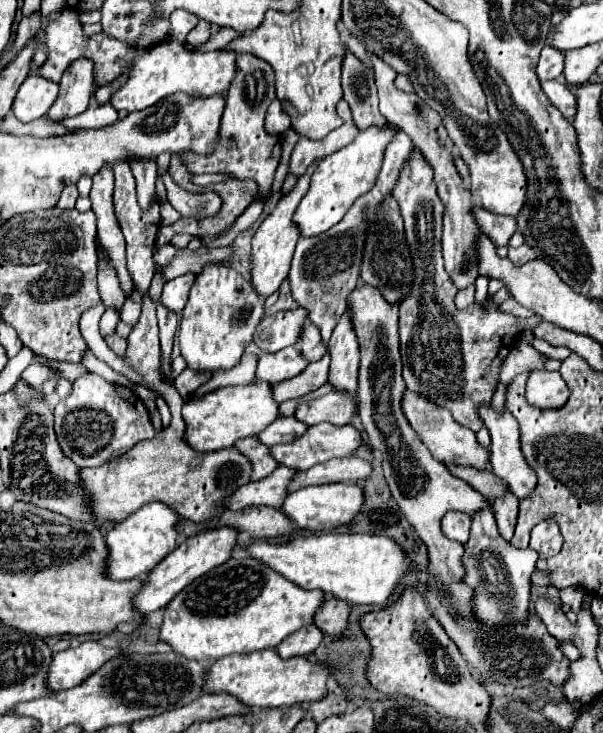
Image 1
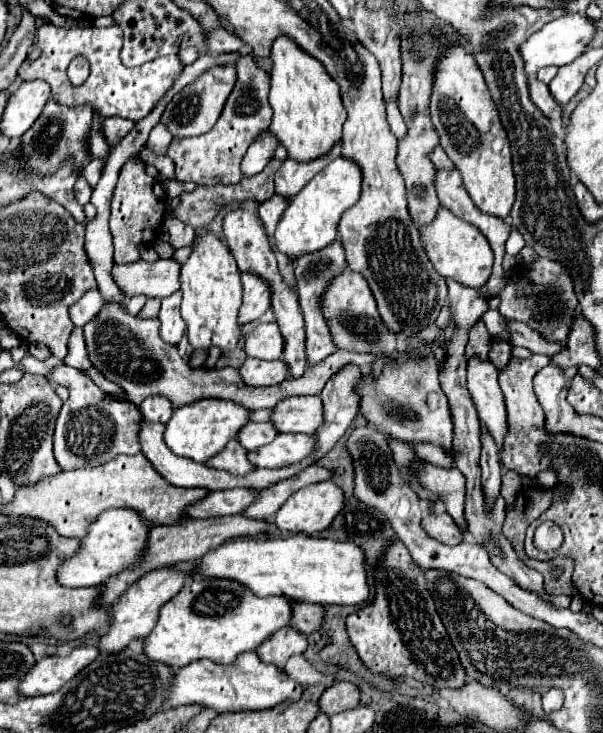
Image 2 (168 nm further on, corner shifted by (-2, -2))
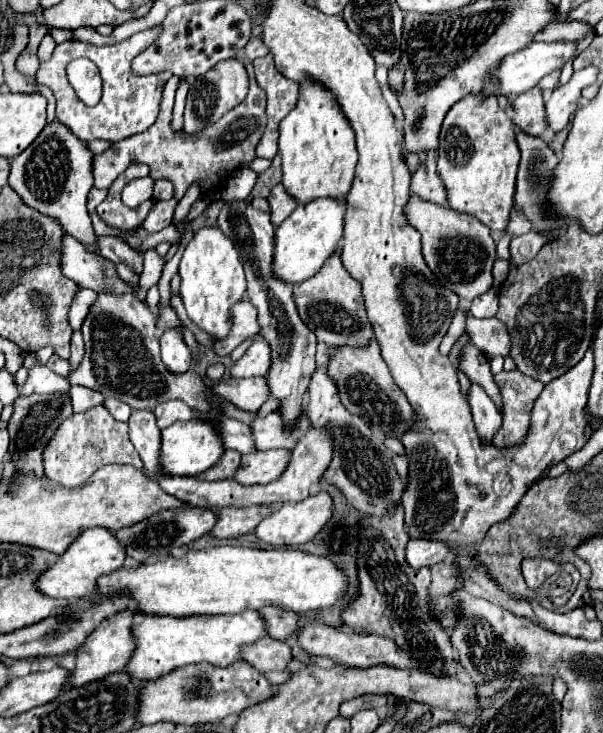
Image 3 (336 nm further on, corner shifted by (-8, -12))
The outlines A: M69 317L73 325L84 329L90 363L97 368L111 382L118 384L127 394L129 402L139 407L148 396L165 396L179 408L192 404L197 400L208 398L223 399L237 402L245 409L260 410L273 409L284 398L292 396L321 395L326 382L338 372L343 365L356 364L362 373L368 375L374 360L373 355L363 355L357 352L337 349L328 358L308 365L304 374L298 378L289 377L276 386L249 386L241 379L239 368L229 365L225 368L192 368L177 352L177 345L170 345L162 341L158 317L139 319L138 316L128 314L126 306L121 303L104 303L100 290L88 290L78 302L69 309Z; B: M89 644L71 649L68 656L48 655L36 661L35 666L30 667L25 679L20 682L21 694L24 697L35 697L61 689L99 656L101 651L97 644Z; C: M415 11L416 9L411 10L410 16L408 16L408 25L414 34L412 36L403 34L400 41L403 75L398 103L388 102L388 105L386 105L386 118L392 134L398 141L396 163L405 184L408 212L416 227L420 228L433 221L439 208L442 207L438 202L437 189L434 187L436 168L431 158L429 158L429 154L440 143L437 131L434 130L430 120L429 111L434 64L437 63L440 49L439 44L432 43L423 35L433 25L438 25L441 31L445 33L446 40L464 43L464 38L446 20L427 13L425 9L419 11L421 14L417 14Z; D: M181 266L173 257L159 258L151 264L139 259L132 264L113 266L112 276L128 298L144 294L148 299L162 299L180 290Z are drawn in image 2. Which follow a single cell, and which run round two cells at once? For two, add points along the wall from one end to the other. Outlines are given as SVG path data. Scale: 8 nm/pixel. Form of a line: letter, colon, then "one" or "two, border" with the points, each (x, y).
A: two, border (104, 303), (84, 325), (84, 328)
B: one
C: two, border (398, 103), (398, 110), (407, 129), (404, 136), (398, 141)
D: one

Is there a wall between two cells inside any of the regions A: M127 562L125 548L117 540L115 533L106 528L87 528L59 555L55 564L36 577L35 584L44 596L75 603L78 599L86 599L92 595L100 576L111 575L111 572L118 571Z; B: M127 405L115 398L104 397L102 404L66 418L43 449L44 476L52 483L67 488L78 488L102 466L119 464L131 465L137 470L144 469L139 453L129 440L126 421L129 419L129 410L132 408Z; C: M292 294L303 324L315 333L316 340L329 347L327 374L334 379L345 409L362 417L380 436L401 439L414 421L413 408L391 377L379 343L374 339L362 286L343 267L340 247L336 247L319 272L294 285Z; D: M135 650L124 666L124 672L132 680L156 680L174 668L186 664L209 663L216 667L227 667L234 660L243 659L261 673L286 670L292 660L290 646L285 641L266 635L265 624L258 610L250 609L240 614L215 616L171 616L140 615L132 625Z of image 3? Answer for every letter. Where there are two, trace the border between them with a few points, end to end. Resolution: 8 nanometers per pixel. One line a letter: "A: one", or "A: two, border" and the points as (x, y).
A: one
B: two, border (102, 404), (114, 419), (125, 422)
C: two, border (373, 339), (361, 346), (345, 344), (329, 347)
D: two, border (266, 635), (244, 646), (241, 649), (240, 658)

